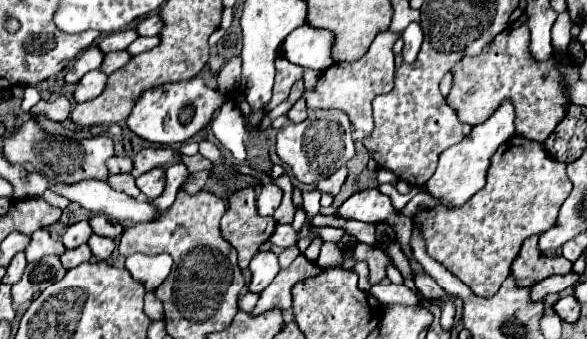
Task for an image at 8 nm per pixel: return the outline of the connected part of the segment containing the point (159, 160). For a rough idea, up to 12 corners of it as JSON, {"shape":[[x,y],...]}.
{"shape":[[144,148],[132,158],[136,178],[176,162],[170,148]]}

